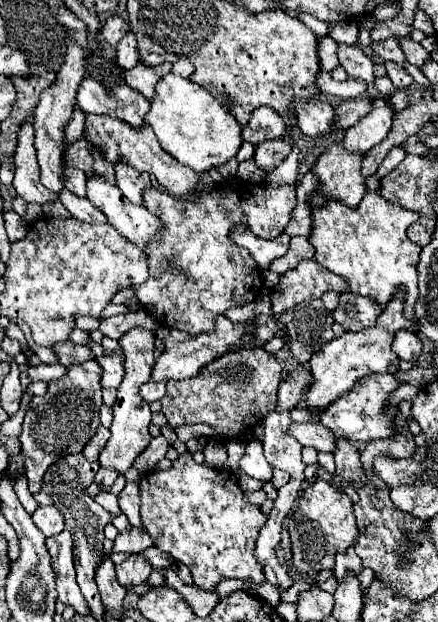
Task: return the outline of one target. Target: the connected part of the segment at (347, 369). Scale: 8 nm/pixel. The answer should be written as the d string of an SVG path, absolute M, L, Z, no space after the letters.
M399 287L395 291L395 297L389 301L389 305L383 309L381 317L377 319L377 325L373 325L371 329L365 329L365 331L359 331L359 333L345 331L341 337L335 337L333 341L325 343L319 349L319 353L315 353L311 357L309 367L313 373L313 385L309 387L309 391L305 395L309 407L327 407L337 397L343 397L345 393L349 393L355 387L355 383L367 375L399 371L399 357L391 349L393 337L401 329L415 329L419 325L417 319L413 321L403 315L403 307L405 307L403 295L405 295L405 289Z

